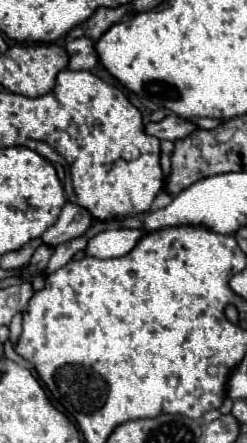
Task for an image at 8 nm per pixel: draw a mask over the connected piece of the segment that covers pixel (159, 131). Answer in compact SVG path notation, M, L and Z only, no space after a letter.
M167 115L163 121L159 123L147 123L147 133L157 137L157 139L169 139L169 141L177 141L181 137L187 137L189 133L193 133L197 129L195 121L191 119L183 119L177 115Z

